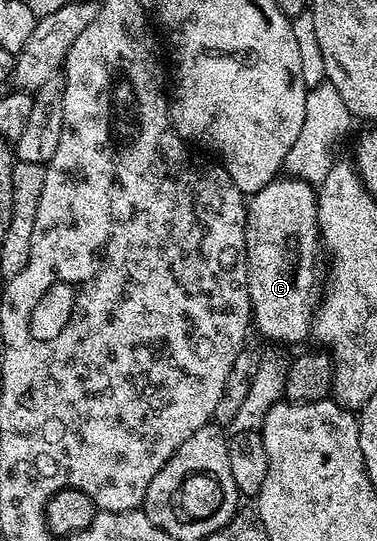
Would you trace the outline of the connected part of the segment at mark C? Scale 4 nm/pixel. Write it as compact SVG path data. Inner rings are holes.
M278 176L267 188L248 199L245 211L245 255L249 277L252 325L273 342L301 342L311 334L313 289L318 289L317 253L322 253L321 229L317 226L317 190L301 178ZM281 234L289 234L281 246Z

